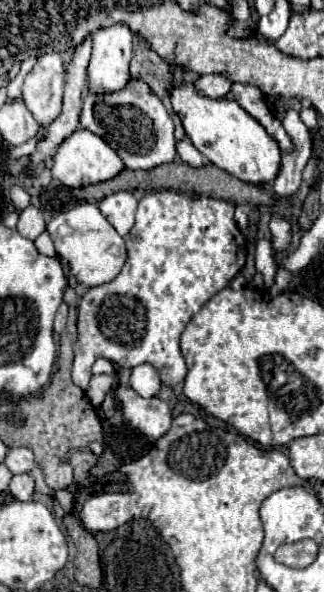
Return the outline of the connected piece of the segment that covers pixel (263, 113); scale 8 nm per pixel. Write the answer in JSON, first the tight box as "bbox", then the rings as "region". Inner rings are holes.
{"bbox":[224,83,294,153],"region":[[[234,83],[230,87],[230,91],[224,95],[224,99],[236,99],[236,103],[242,109],[246,109],[278,141],[282,153],[290,153],[294,149],[290,135],[284,131],[282,123],[272,115],[266,95],[260,89],[256,89],[254,85],[248,85],[248,83]]]}

